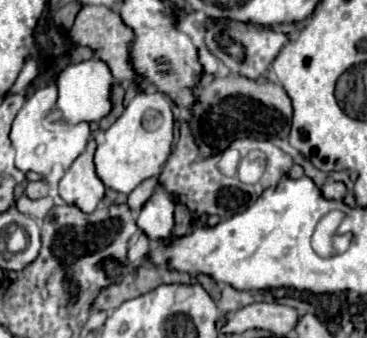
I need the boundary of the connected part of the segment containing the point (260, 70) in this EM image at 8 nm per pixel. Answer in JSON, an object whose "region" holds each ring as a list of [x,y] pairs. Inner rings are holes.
{"region":[[[240,24],[240,30],[236,30],[234,40],[240,40],[246,50],[246,56],[242,62],[230,60],[232,72],[250,80],[264,80],[268,74],[268,66],[274,62],[288,36],[274,28]]]}

